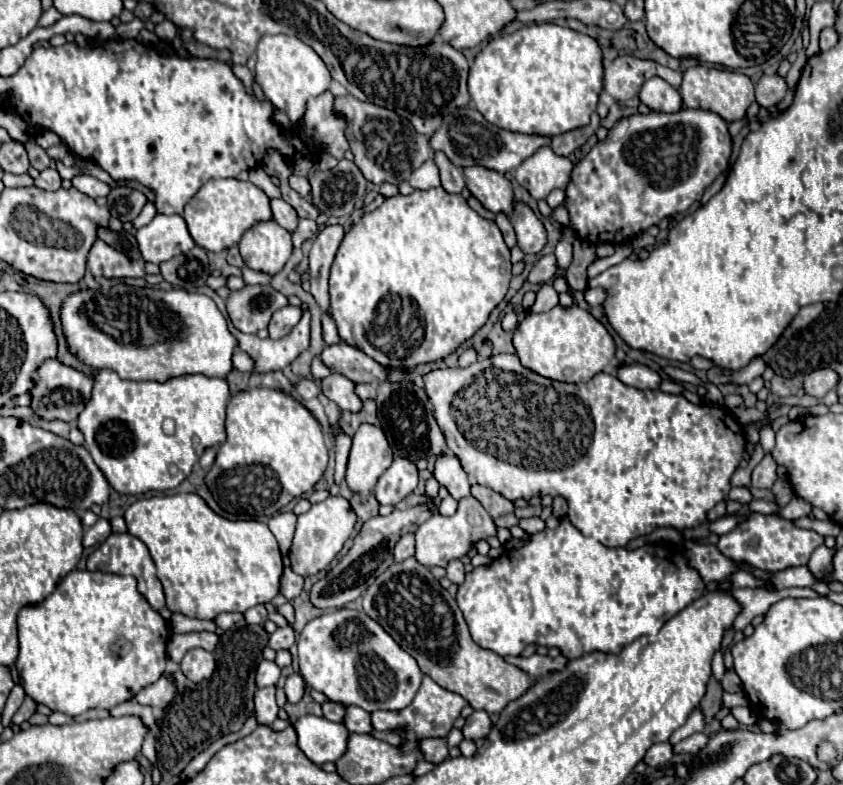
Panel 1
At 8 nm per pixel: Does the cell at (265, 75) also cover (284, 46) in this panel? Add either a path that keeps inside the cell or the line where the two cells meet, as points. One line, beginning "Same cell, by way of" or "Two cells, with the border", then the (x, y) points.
Same cell, by way of (277, 62)

